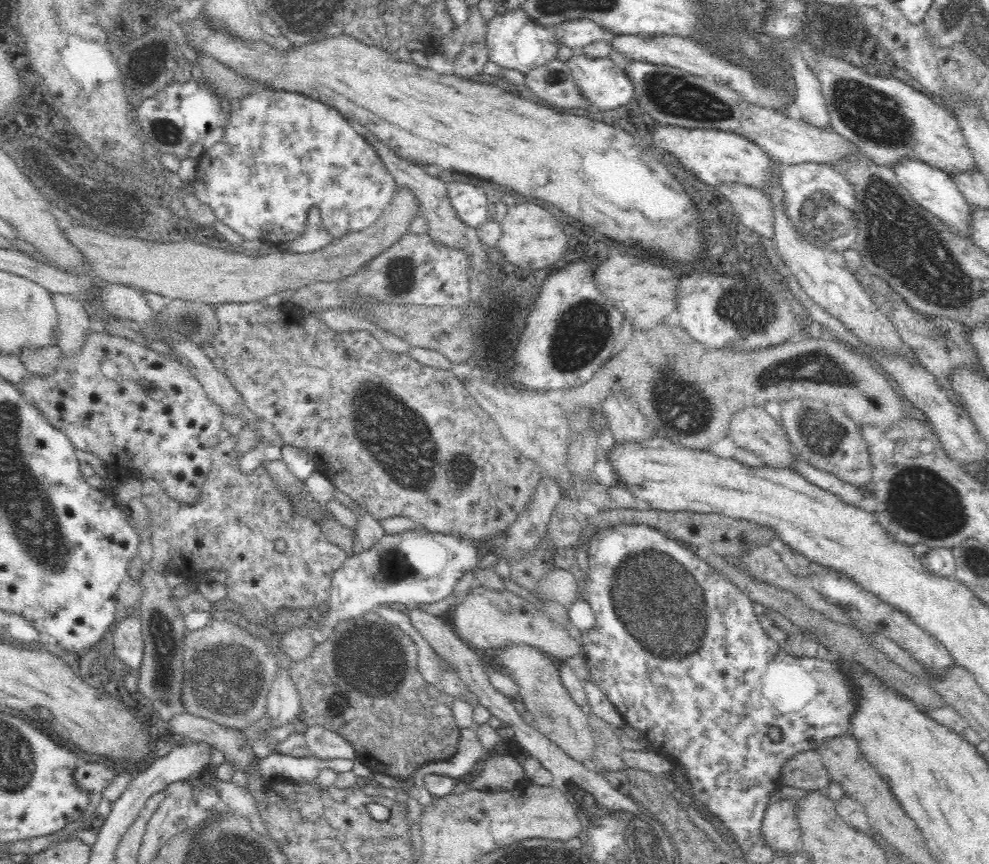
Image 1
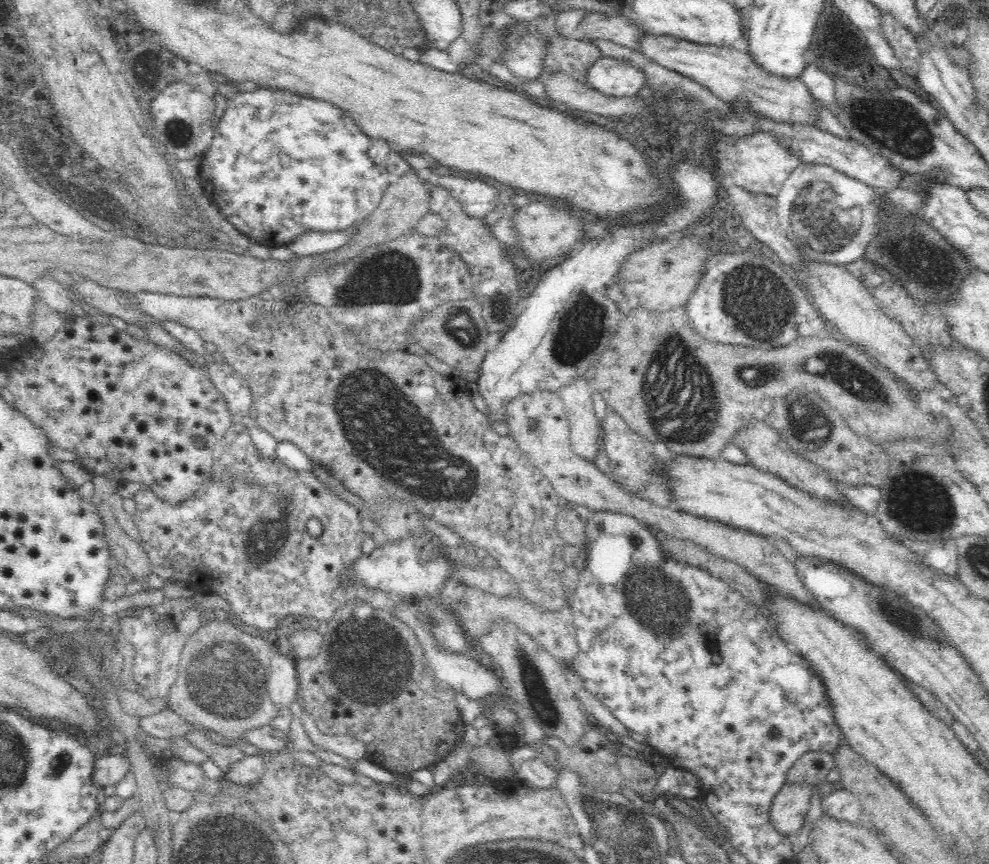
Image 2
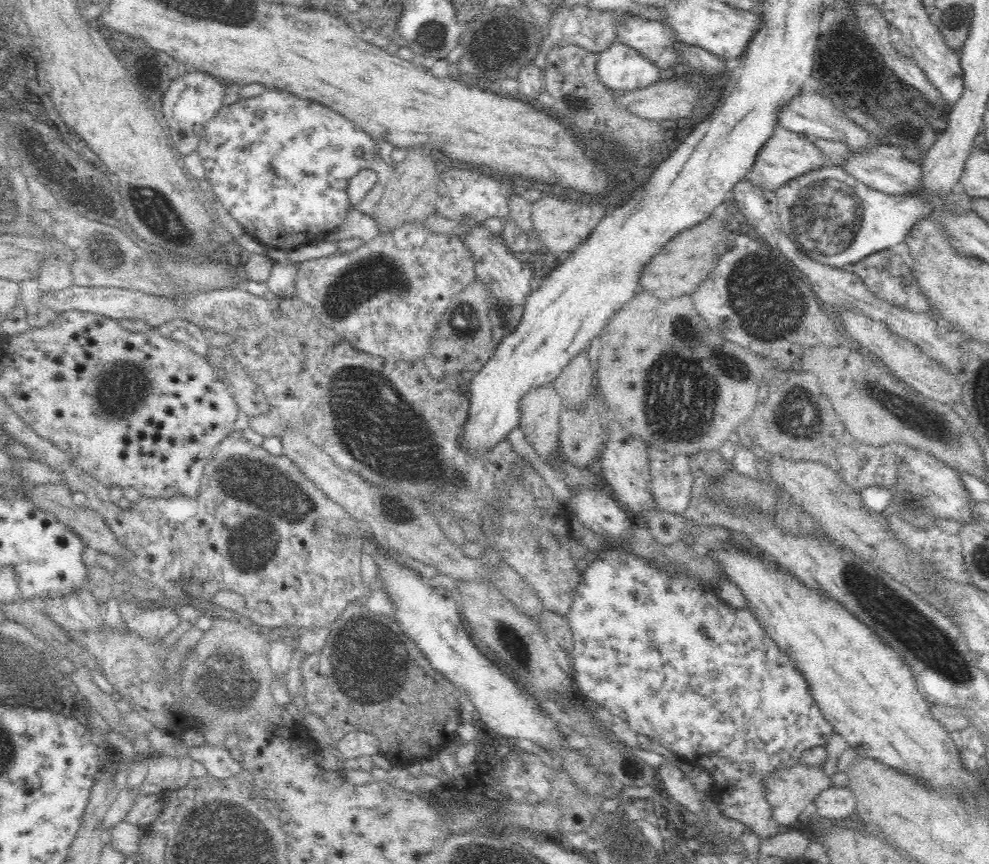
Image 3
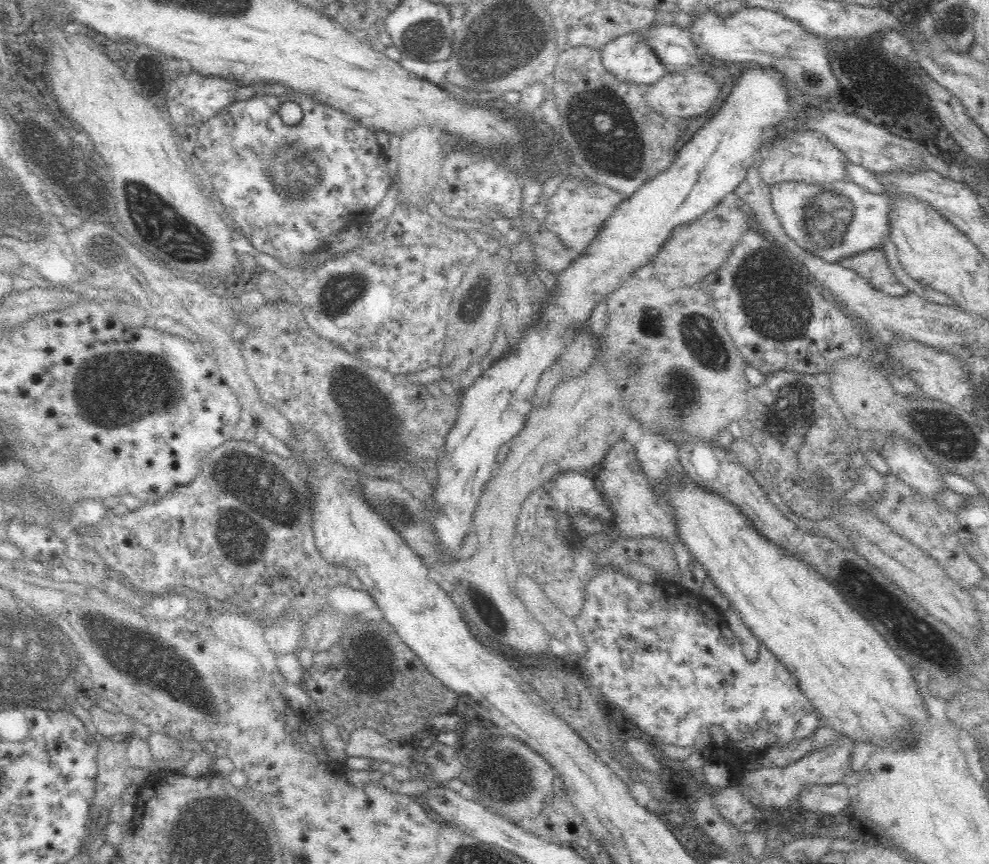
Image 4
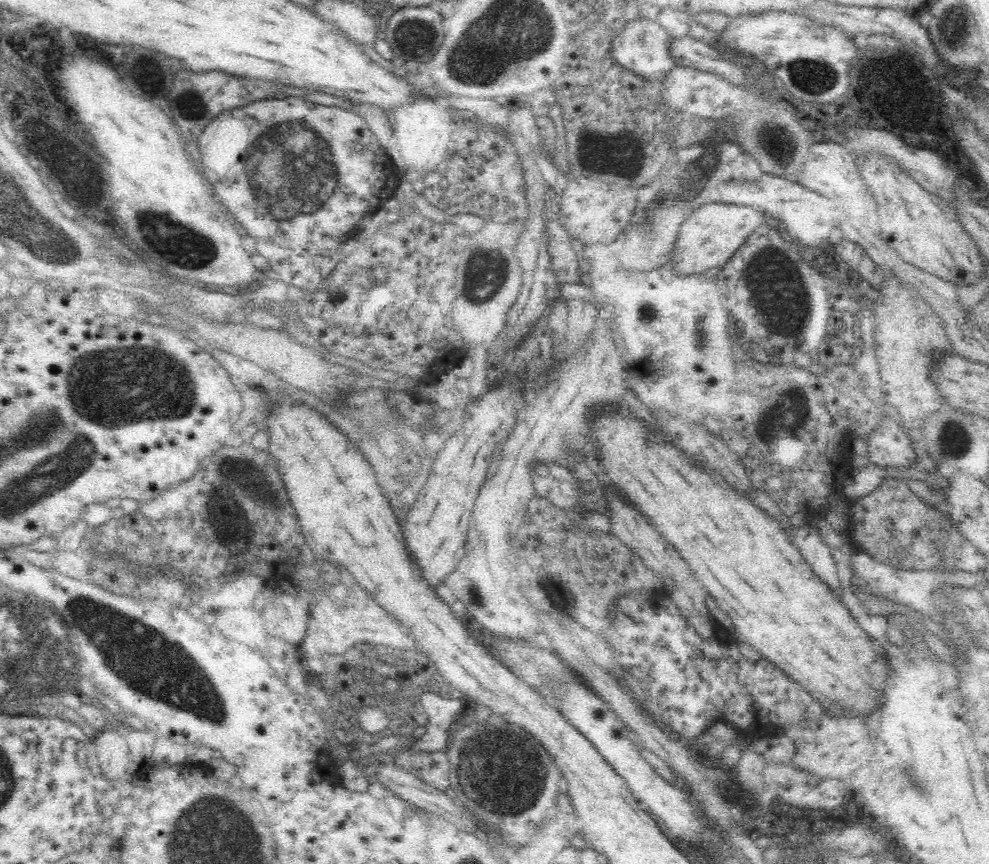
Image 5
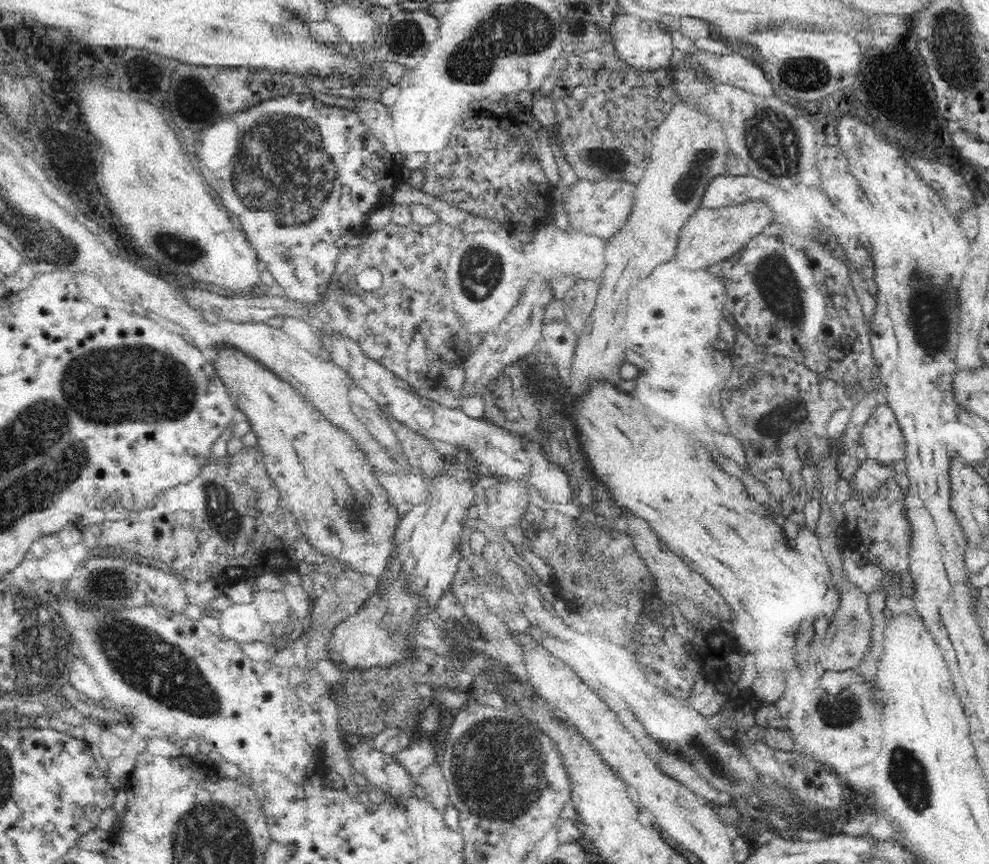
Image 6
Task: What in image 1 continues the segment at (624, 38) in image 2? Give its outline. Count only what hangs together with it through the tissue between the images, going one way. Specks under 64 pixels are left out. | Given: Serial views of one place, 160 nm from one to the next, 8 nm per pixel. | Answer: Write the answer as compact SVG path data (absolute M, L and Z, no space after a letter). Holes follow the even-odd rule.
M588 18L572 19L549 27L558 41L558 46L566 44L576 53L586 46L595 45L597 41L611 44L616 33L608 31Z

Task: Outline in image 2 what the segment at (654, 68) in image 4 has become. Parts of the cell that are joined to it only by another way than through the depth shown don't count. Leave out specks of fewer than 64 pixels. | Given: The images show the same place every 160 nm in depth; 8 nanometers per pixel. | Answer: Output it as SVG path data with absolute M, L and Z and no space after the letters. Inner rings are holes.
M600 57L585 75L586 82L601 94L624 98L634 96L644 84L644 73L628 59Z

